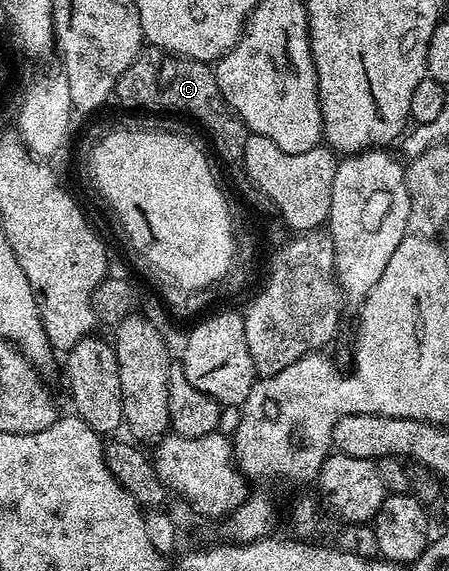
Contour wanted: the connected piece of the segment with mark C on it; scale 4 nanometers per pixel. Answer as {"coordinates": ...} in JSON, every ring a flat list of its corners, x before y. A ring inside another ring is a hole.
{"coordinates":[[158,48,144,49,135,57,135,63,120,76,114,97,131,110,140,106,143,110,168,110,171,114,188,114,196,118,211,133,211,142,220,160,236,168,242,167,249,131,221,96,214,69,208,63]]}

